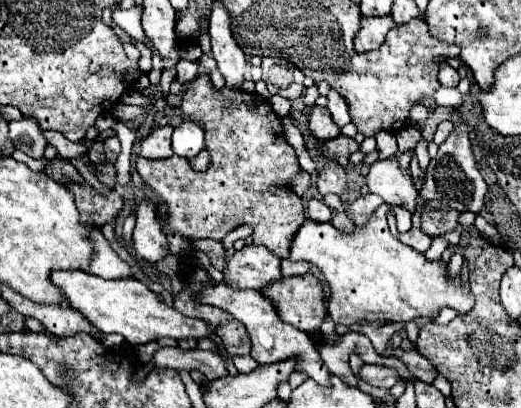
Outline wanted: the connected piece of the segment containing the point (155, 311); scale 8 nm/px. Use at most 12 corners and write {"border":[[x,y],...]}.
{"border":[[50,275],[100,333],[132,345],[214,331],[138,279]]}

